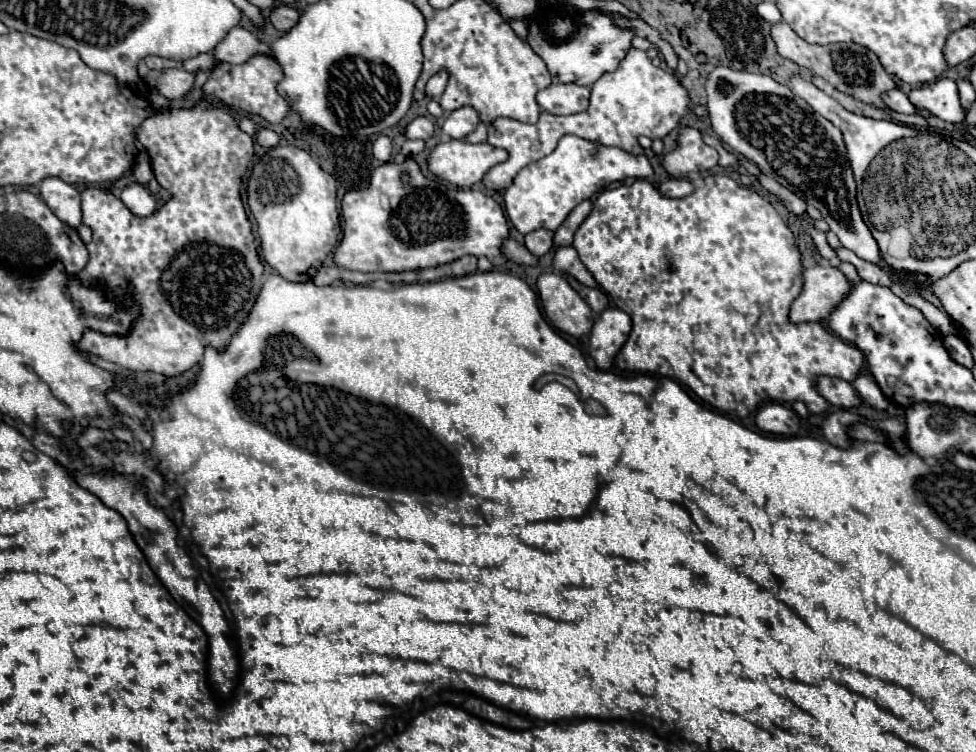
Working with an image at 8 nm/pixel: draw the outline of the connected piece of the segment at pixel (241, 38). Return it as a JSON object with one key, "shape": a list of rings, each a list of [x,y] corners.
{"shape":[[[236,26],[232,28],[222,42],[214,48],[214,56],[218,62],[228,64],[242,64],[254,54],[270,54],[270,48],[266,42],[262,42],[256,34]]]}

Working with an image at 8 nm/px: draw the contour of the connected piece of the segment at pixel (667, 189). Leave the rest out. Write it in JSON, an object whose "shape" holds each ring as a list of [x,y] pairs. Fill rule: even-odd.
{"shape":[[[670,178],[668,182],[662,182],[658,186],[658,192],[666,198],[684,198],[694,190],[694,186],[688,180],[682,178]]]}

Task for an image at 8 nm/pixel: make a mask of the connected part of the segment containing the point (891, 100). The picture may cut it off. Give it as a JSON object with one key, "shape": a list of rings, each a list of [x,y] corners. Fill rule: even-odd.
{"shape":[[[890,90],[890,94],[884,94],[882,98],[894,112],[916,114],[916,106],[912,106],[912,102],[908,100],[908,96],[902,90]]]}

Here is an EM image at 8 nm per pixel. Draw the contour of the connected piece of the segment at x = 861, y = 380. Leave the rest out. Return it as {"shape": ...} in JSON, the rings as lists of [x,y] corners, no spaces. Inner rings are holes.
{"shape":[[[860,374],[854,382],[854,388],[868,406],[872,406],[876,410],[886,410],[888,408],[886,396],[880,392],[878,384],[874,382],[874,378],[870,378],[870,374]]]}

